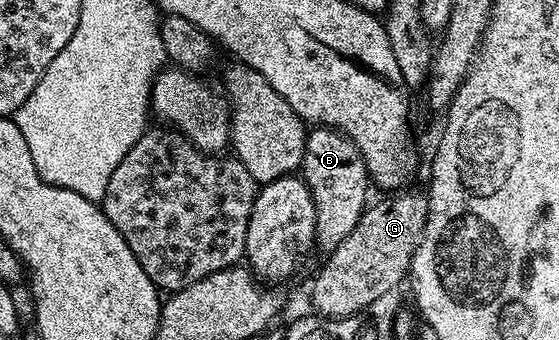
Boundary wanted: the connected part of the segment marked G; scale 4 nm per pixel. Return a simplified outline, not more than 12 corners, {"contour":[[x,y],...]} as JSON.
{"contour":[[428,198],[369,203],[312,284],[315,315],[359,317],[412,271]]}

